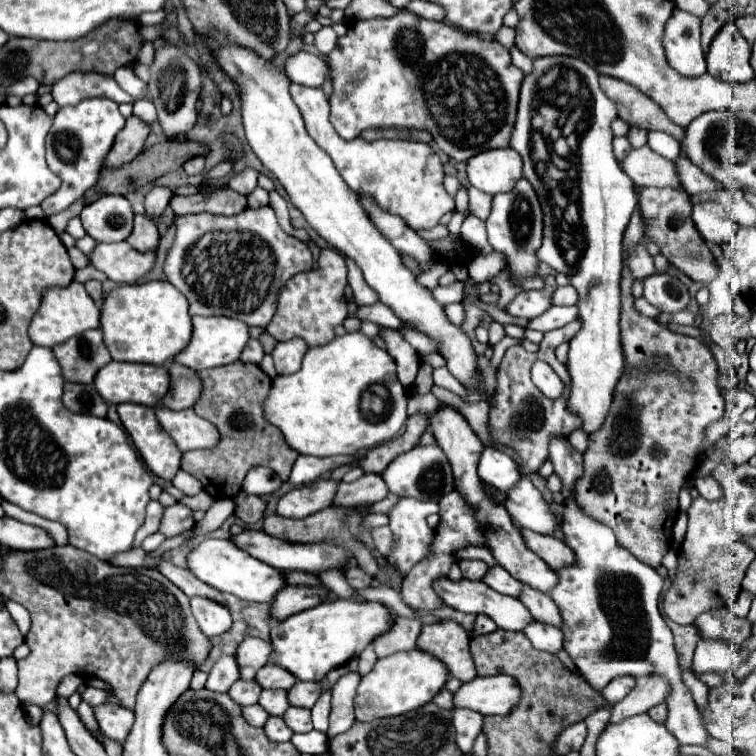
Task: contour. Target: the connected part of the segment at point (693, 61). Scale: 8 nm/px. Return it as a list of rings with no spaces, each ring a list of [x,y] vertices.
[[[675,10],[665,26],[663,48],[667,62],[685,78],[699,78],[707,72],[705,54],[701,50],[701,18]]]

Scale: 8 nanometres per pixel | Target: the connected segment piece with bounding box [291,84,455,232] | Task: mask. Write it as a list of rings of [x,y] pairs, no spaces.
[[[291,84],[291,96],[303,114],[309,136],[331,156],[341,178],[353,192],[369,196],[383,212],[403,218],[415,232],[435,228],[443,214],[455,210],[455,200],[443,188],[445,174],[441,158],[429,144],[413,140],[367,142],[361,136],[343,140],[329,122],[329,100],[323,90]]]

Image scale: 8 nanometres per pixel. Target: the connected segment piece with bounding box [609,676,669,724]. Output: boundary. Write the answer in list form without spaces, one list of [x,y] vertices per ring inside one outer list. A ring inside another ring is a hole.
[[[645,676],[645,678],[637,678],[635,688],[627,694],[627,698],[611,708],[611,724],[619,724],[625,718],[637,716],[637,714],[645,714],[647,710],[651,710],[653,706],[665,702],[665,694],[667,694],[667,682],[663,678],[657,676]]]

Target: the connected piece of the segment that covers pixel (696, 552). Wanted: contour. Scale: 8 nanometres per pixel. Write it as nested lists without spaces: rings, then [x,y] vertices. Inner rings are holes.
[[[695,498],[689,508],[689,526],[679,548],[679,568],[671,590],[665,594],[665,614],[677,624],[693,624],[709,608],[733,606],[741,592],[741,578],[755,552],[741,540],[733,528],[725,528],[723,502]]]

